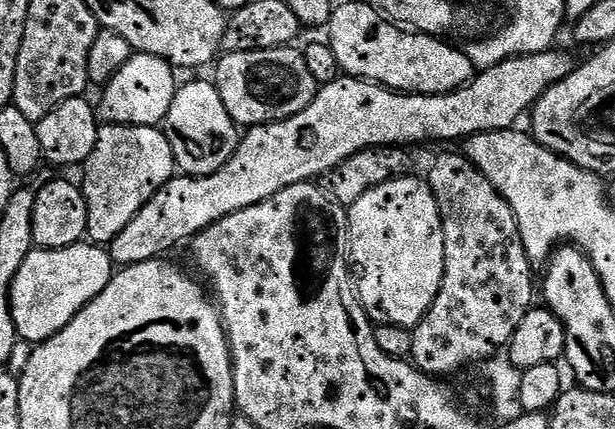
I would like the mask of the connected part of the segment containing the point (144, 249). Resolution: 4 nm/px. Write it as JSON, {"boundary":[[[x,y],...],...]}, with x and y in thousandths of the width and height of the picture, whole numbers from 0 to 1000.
{"boundary":[[[894,112],[875,126],[852,126],[842,135],[818,140],[798,159],[771,170],[769,182],[758,200],[750,200],[745,210],[735,210],[730,219],[662,219],[649,210],[634,210],[631,200],[616,200],[610,191],[595,191],[590,182],[550,177],[545,189],[527,193],[527,198],[517,207],[514,224],[509,228],[509,238],[499,252],[493,252],[493,261],[486,261],[472,275],[462,275],[457,284],[437,284],[431,294],[403,296],[403,301],[390,315],[379,361],[363,382],[363,392],[325,410],[285,410],[272,429],[265,429],[265,438],[259,448],[252,448],[252,457],[246,457],[246,466],[239,466],[239,476],[233,476],[233,485],[226,485],[226,494],[220,494],[220,506],[213,513],[213,522],[207,522],[207,531],[200,531],[200,541],[193,541],[193,550],[187,550],[187,559],[180,559],[174,566],[177,599],[197,625],[205,620],[224,620],[247,601],[262,601],[268,597],[273,583],[285,580],[293,564],[306,566],[319,545],[330,541],[343,522],[350,522],[382,494],[389,494],[395,485],[408,485],[408,476],[421,476],[428,466],[447,457],[447,448],[460,448],[460,438],[467,438],[473,429],[515,420],[520,406],[522,413],[533,408],[535,399],[545,394],[558,373],[577,364],[577,354],[603,350],[608,340],[650,340],[654,345],[667,345],[665,340],[675,338],[676,331],[737,331],[741,322],[745,322],[745,326],[754,326],[766,312],[784,312],[785,308],[800,308],[800,303],[833,303],[846,287],[841,282],[844,282],[852,266],[855,273],[855,268],[865,259],[873,235],[876,235],[898,200],[917,191],[919,182],[928,177],[928,168],[935,161],[935,142],[932,145],[930,131],[919,117],[906,114],[907,112]]]}

